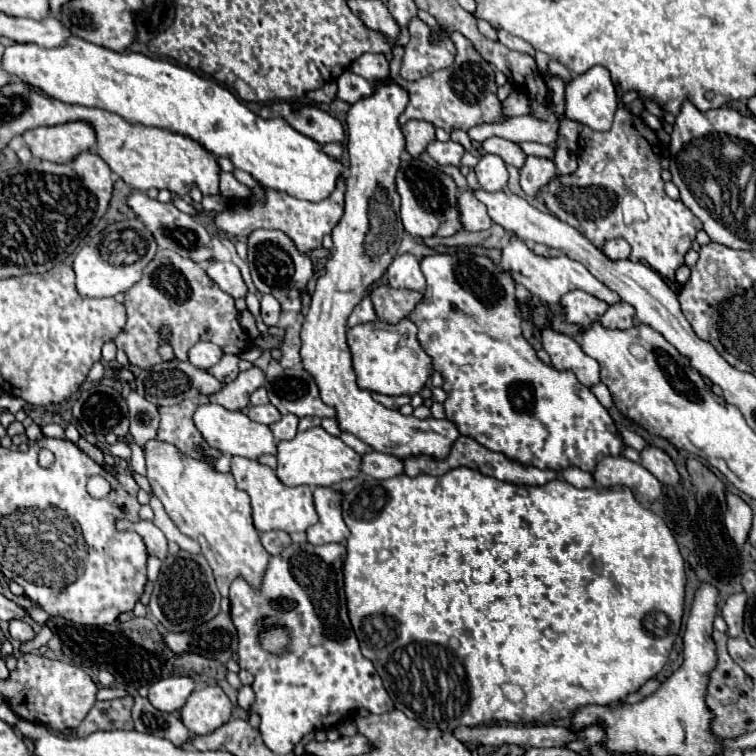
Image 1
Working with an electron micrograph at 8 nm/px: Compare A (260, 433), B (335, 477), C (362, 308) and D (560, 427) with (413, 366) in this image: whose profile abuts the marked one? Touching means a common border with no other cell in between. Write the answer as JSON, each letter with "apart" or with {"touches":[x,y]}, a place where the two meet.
{"A":"apart","B":"apart","C":{"touches":[362,323]},"D":{"touches":[421,343]}}

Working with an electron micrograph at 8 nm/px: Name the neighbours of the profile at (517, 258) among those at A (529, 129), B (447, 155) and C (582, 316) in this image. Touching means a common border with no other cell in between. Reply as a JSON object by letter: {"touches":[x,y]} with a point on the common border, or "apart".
{"A":"apart","B":"apart","C":{"touches":[584,291]}}

